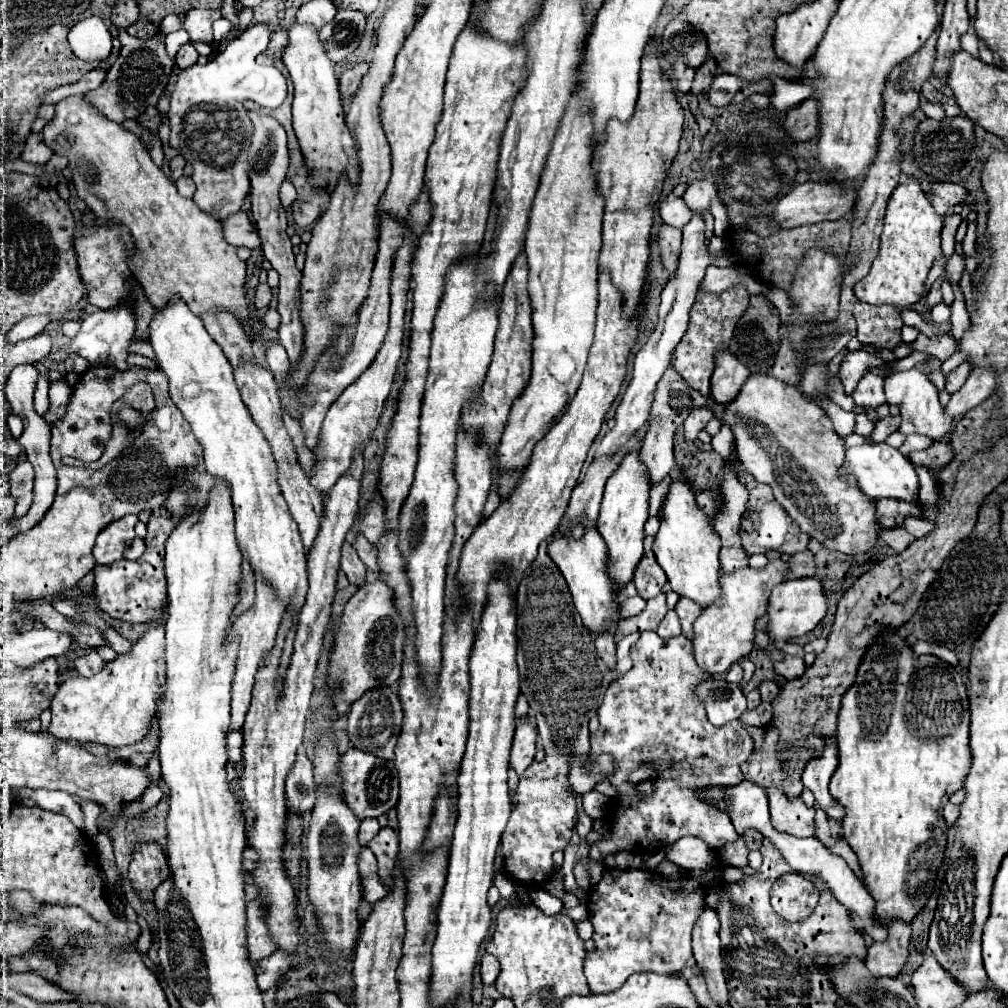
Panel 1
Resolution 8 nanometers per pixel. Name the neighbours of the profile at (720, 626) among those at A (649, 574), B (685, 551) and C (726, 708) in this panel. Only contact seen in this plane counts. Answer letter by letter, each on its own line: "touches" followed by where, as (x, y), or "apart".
A: apart
B: touches (720, 597)
C: touches (716, 675)

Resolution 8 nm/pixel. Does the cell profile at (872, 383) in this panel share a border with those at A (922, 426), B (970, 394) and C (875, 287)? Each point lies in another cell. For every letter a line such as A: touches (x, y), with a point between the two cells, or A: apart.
A: touches (883, 389)
B: apart
C: apart

